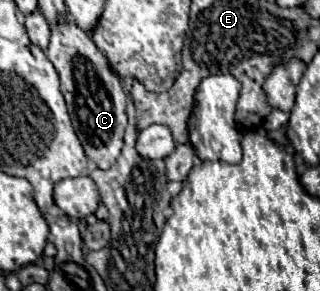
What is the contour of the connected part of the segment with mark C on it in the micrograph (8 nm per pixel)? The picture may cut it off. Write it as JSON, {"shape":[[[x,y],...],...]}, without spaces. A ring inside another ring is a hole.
{"shape":[[[73,20],[51,28],[51,42],[45,54],[53,62],[61,78],[61,92],[67,102],[75,134],[81,140],[87,158],[95,162],[97,168],[109,170],[115,164],[117,156],[121,154],[123,134],[127,128],[127,114],[125,114],[127,96],[123,92],[119,76],[109,66],[103,52]]]}

